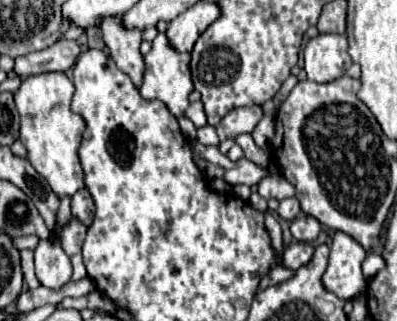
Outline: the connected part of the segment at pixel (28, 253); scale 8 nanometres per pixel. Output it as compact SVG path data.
M22 250L22 272L24 272L24 278L30 288L40 286L36 274L34 274L34 252L32 250Z

